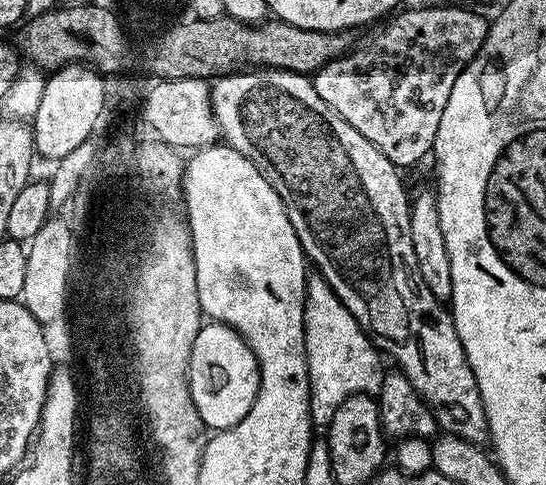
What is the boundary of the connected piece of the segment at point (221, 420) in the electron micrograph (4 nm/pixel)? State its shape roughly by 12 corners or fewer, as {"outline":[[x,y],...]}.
{"outline":[[201,328],[188,386],[208,426],[241,422],[259,363],[234,328]]}

